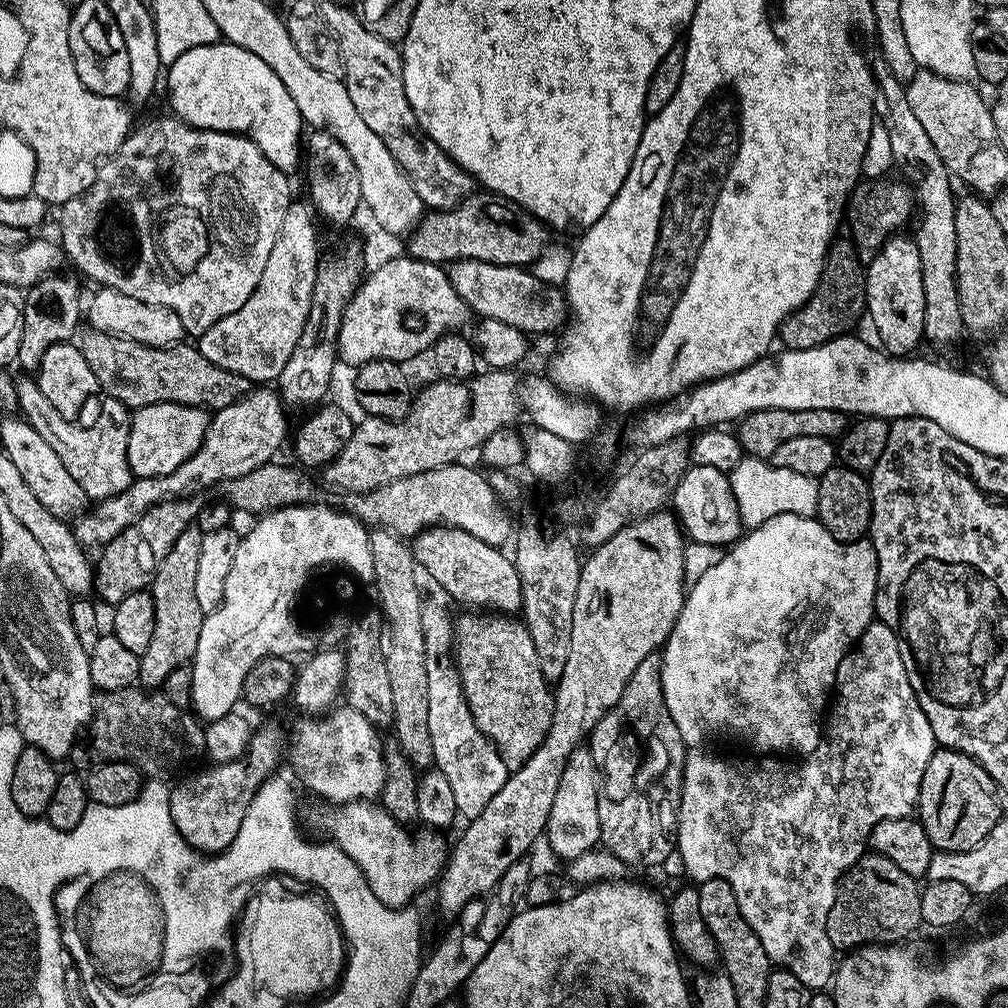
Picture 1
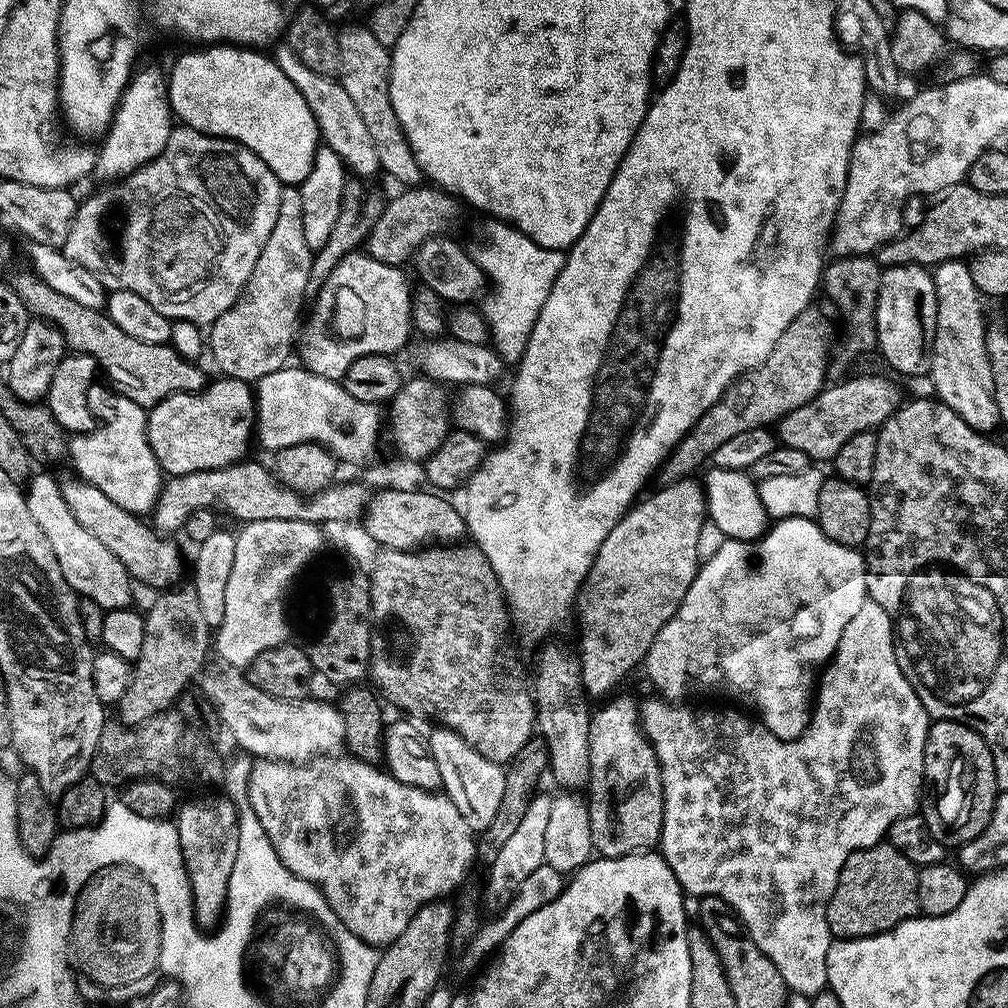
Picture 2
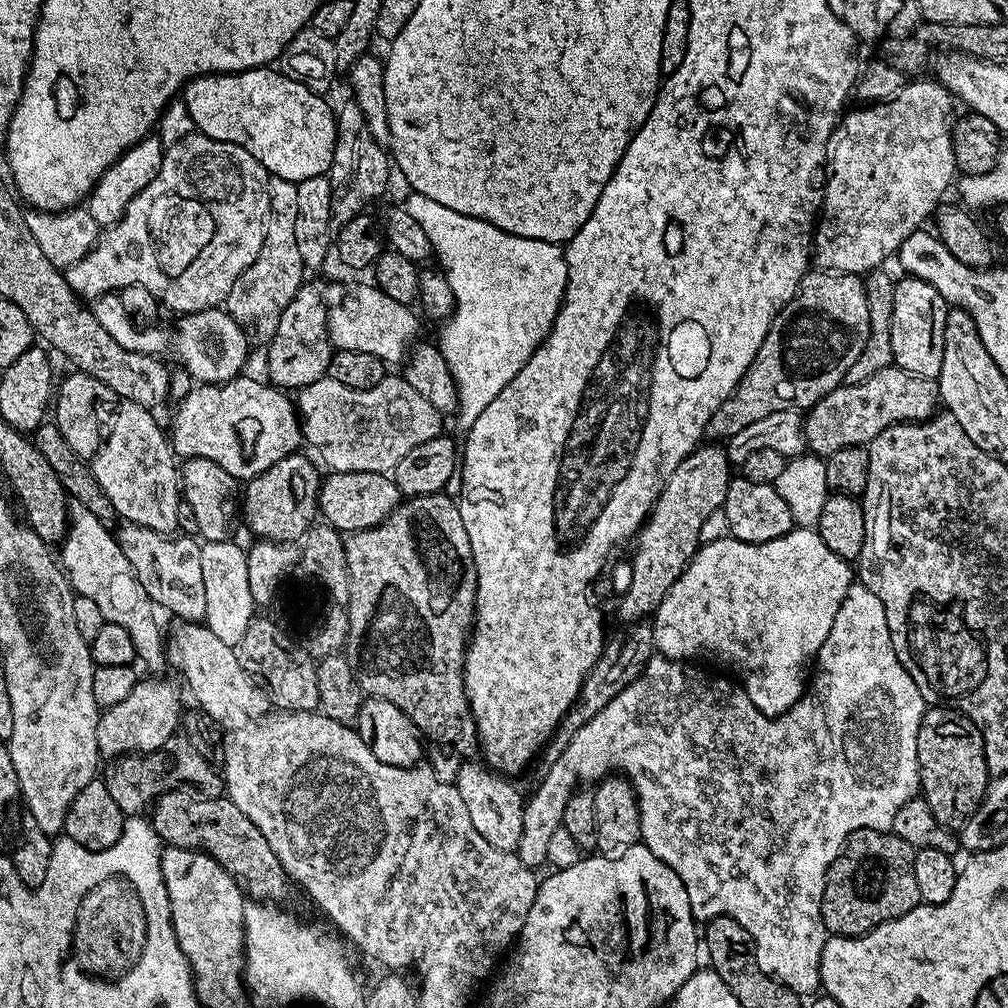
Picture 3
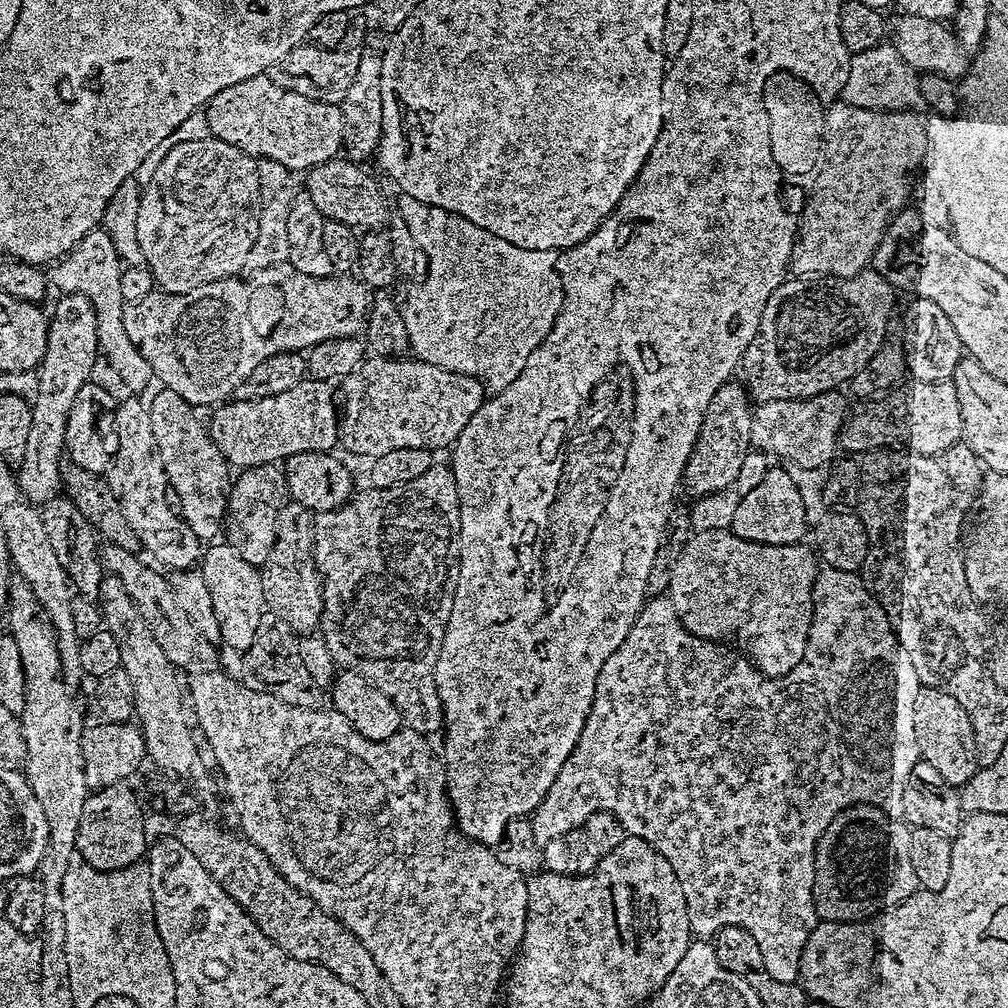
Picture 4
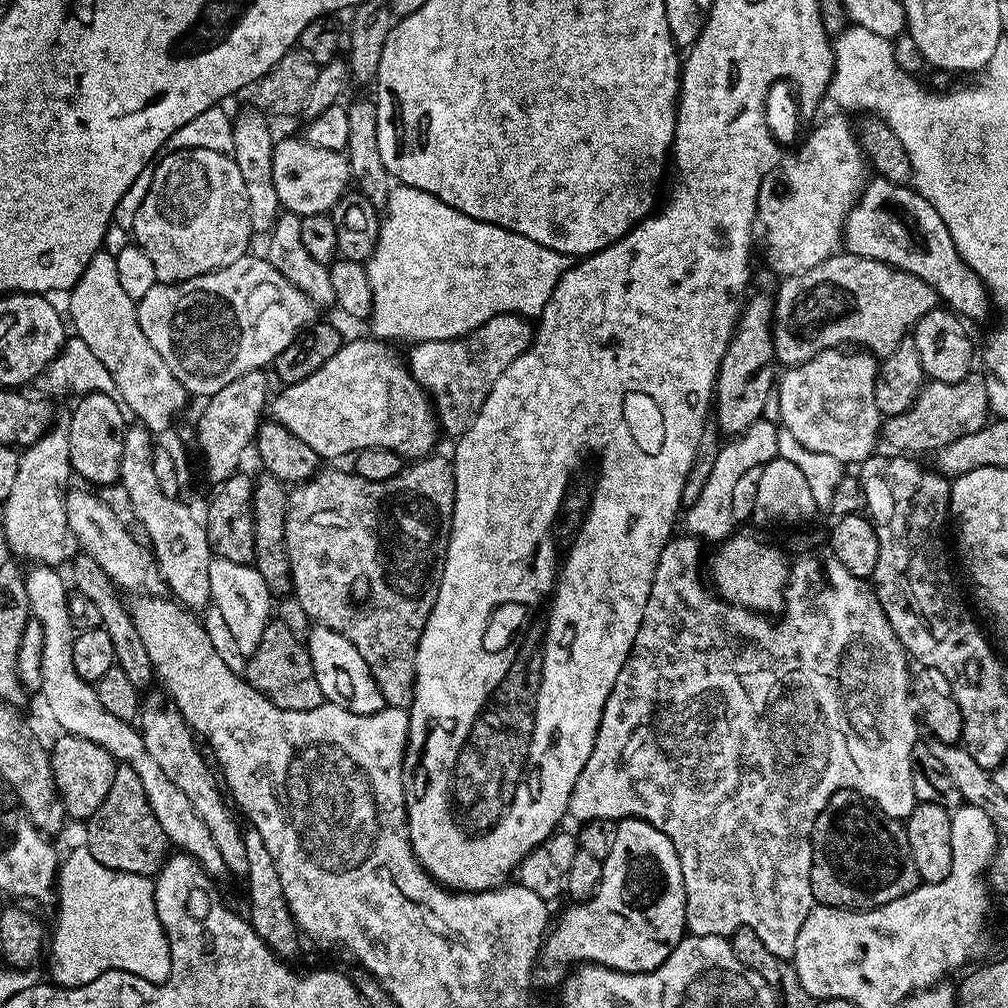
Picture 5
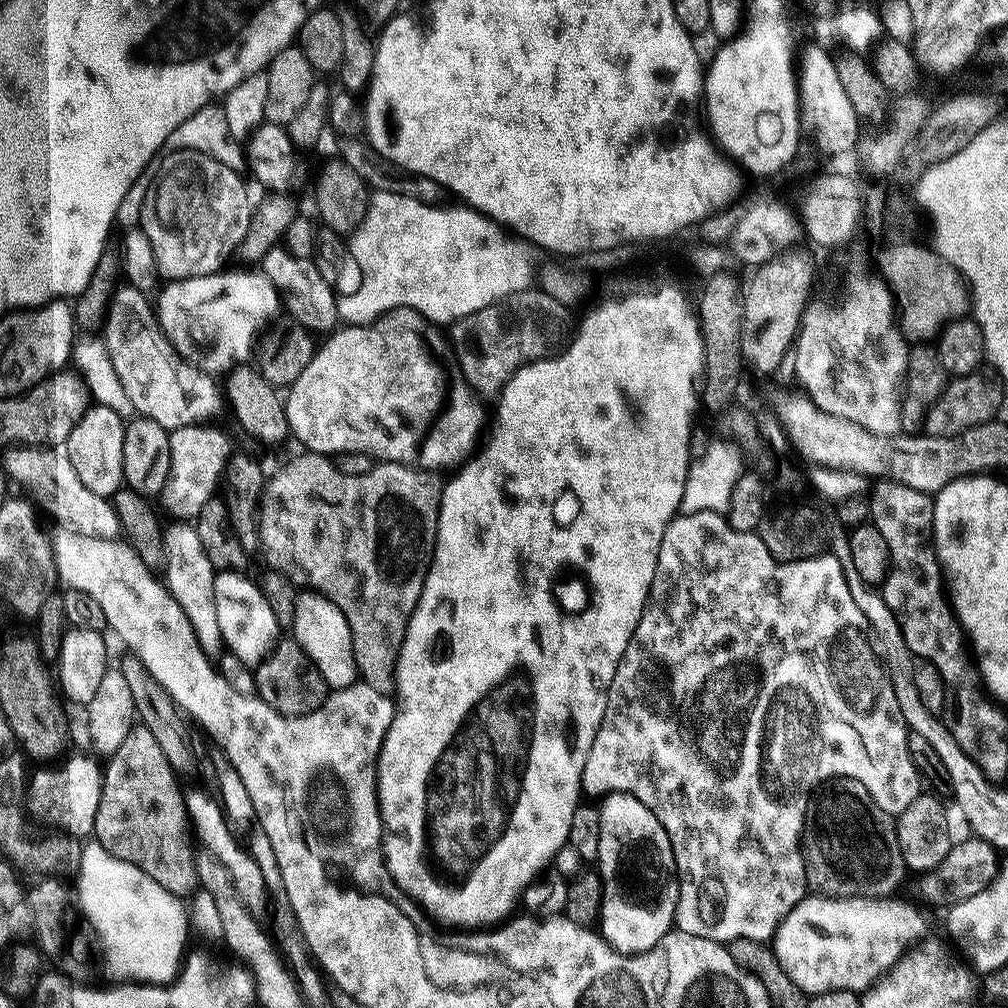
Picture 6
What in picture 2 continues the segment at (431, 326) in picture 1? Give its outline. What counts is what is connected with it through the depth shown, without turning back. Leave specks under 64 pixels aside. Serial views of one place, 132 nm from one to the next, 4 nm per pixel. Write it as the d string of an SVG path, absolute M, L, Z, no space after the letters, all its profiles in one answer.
M365 251L349 252L332 265L330 274L324 279L323 286L315 293L316 301L312 304L312 313L303 321L298 332L299 363L308 371L322 378L343 381L346 370L350 370L350 362L358 362L366 354L382 354L392 356L404 344L408 331L413 331L412 298L413 289L408 289L404 281L403 267L378 262Z

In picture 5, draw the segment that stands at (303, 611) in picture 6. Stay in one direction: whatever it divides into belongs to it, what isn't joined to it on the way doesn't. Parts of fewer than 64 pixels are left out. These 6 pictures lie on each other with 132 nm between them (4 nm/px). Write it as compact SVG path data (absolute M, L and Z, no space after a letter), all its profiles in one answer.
M316 626L306 637L306 647L314 666L314 678L318 678L318 686L327 703L359 716L372 716L386 706L376 680L370 674L370 666L366 666L358 650L354 650L354 646L346 638L328 628Z

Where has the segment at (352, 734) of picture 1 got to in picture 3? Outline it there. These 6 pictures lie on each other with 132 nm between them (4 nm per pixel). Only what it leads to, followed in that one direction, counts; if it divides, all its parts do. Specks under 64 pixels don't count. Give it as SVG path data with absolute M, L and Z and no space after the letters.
M180 620L173 626L172 636L170 632L166 644L170 649L171 663L173 660L180 667L180 672L184 675L184 680L188 683L193 698L197 700L193 701L199 705L207 716L214 718L217 724L227 726L229 729L243 728L245 724L269 715L270 705L267 694L254 683L251 676L246 674L237 649L233 645L222 642L222 638L216 637L214 630L210 630L200 622Z

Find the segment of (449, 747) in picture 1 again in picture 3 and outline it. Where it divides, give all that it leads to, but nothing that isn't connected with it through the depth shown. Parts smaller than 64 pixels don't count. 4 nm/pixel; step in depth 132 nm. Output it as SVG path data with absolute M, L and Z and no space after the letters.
M464 762L456 772L454 783L462 794L462 802L466 802L466 810L470 810L474 830L478 830L494 850L516 852L524 829L525 797L520 797L519 790L500 777L503 775L493 774L483 763L472 763L476 762Z

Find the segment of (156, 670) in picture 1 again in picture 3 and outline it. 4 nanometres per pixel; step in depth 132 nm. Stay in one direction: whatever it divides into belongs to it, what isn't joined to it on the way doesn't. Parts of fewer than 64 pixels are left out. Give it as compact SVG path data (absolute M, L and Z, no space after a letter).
M164 678L148 679L152 680L141 679L134 686L134 690L130 690L130 695L122 702L118 702L118 706L112 706L101 711L100 721L98 722L98 750L101 757L119 758L133 754L153 752L161 748L170 737L177 735L178 729L182 724L179 690L170 681L160 680Z

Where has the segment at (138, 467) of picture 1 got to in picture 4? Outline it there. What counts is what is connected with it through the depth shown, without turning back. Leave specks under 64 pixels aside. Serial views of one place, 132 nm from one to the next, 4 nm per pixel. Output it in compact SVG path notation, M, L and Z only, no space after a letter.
M305 379L304 383L294 386L285 392L264 394L260 400L236 400L224 402L215 409L212 421L207 421L206 427L218 450L224 455L233 469L243 470L257 468L263 464L283 462L290 456L305 454L328 454L337 447L340 434L338 423L338 404L332 401L332 392L327 383L322 380Z

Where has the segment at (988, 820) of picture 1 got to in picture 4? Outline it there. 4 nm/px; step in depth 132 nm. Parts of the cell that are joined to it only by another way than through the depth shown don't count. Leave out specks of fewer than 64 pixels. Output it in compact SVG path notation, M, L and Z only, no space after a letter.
M940 686L932 687L936 688L921 687L918 698L914 702L914 738L918 742L920 759L930 762L930 766L946 782L962 786L966 782L970 782L970 778L974 778L974 774L978 771L974 726L970 726L970 714L966 714L966 710L962 710L962 702L958 702L958 698L954 698L951 691L945 690Z

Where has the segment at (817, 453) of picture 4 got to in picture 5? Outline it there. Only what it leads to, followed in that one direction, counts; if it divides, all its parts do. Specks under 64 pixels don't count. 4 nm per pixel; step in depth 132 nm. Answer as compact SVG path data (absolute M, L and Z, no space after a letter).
M831 348L818 354L805 364L798 364L787 369L784 377L779 377L780 418L783 431L788 432L806 450L834 458L841 466L859 466L873 455L872 448L878 444L882 432L882 417L874 402L874 386L878 371L877 357L867 350L841 350Z

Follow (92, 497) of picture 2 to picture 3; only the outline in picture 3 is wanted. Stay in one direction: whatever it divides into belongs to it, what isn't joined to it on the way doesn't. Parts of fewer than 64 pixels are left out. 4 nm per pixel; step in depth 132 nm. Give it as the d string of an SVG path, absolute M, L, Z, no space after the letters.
M121 523L118 528L118 539L122 546L122 554L130 558L130 566L134 566L134 574L138 574L138 582L142 582L142 590L152 600L157 609L165 608L173 612L180 620L193 622L203 621L206 614L206 586L202 583L201 545L191 536L172 535L155 532L146 526Z

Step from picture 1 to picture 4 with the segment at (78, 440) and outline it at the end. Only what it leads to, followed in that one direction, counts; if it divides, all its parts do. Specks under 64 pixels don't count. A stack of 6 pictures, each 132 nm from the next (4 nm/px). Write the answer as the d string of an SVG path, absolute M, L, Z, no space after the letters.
M140 398L128 399L132 400L121 399L116 409L114 432L116 428L118 447L110 468L112 489L141 549L144 547L158 563L165 564L168 570L195 569L202 560L202 541L177 512L166 506L169 483L158 446L155 445L154 434L151 433L149 409Z

